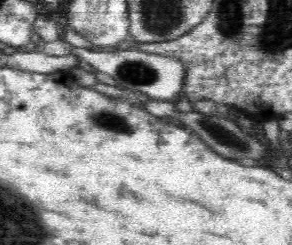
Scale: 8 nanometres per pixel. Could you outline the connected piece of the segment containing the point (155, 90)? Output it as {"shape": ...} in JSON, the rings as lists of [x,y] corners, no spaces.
{"shape":[[[75,46],[72,48],[72,54],[90,64],[98,72],[114,77],[116,87],[120,90],[142,93],[144,100],[175,101],[182,96],[187,67],[176,57],[150,55],[131,49],[88,49]]]}

